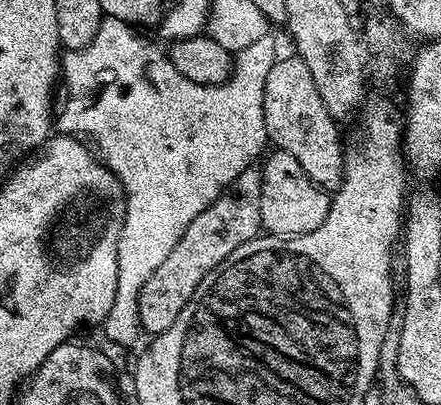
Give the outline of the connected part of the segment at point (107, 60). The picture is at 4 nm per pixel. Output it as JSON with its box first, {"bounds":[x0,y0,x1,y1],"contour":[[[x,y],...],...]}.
{"bounds":[55,16,279,348],"contour":[[[105,16],[95,38],[91,39],[90,45],[84,46],[83,49],[66,51],[63,56],[65,105],[62,108],[60,105],[59,115],[55,120],[55,128],[58,133],[87,138],[88,143],[95,146],[95,151],[105,167],[111,169],[125,187],[125,221],[119,238],[119,282],[117,283],[115,303],[112,304],[103,325],[106,338],[121,348],[131,347],[140,336],[143,336],[143,329],[139,322],[139,294],[143,294],[143,286],[147,286],[151,274],[155,274],[155,270],[159,270],[159,266],[166,260],[167,254],[171,254],[171,250],[175,250],[175,242],[179,242],[179,238],[183,238],[183,230],[187,230],[187,226],[191,226],[191,222],[195,222],[195,218],[199,218],[199,214],[203,214],[203,210],[207,210],[207,206],[211,206],[211,202],[215,202],[215,198],[222,196],[225,188],[231,186],[231,182],[235,182],[235,178],[239,178],[239,174],[243,174],[243,170],[254,167],[258,163],[259,157],[266,151],[269,135],[267,126],[263,122],[263,86],[267,86],[267,74],[271,74],[271,66],[275,66],[275,62],[279,58],[275,35],[268,34],[259,39],[259,42],[252,43],[251,46],[245,50],[239,50],[234,55],[233,72],[225,83],[196,84],[191,82],[191,78],[183,78],[183,74],[179,70],[175,70],[164,47],[156,48],[145,36],[148,35],[142,34],[134,25]]]}

